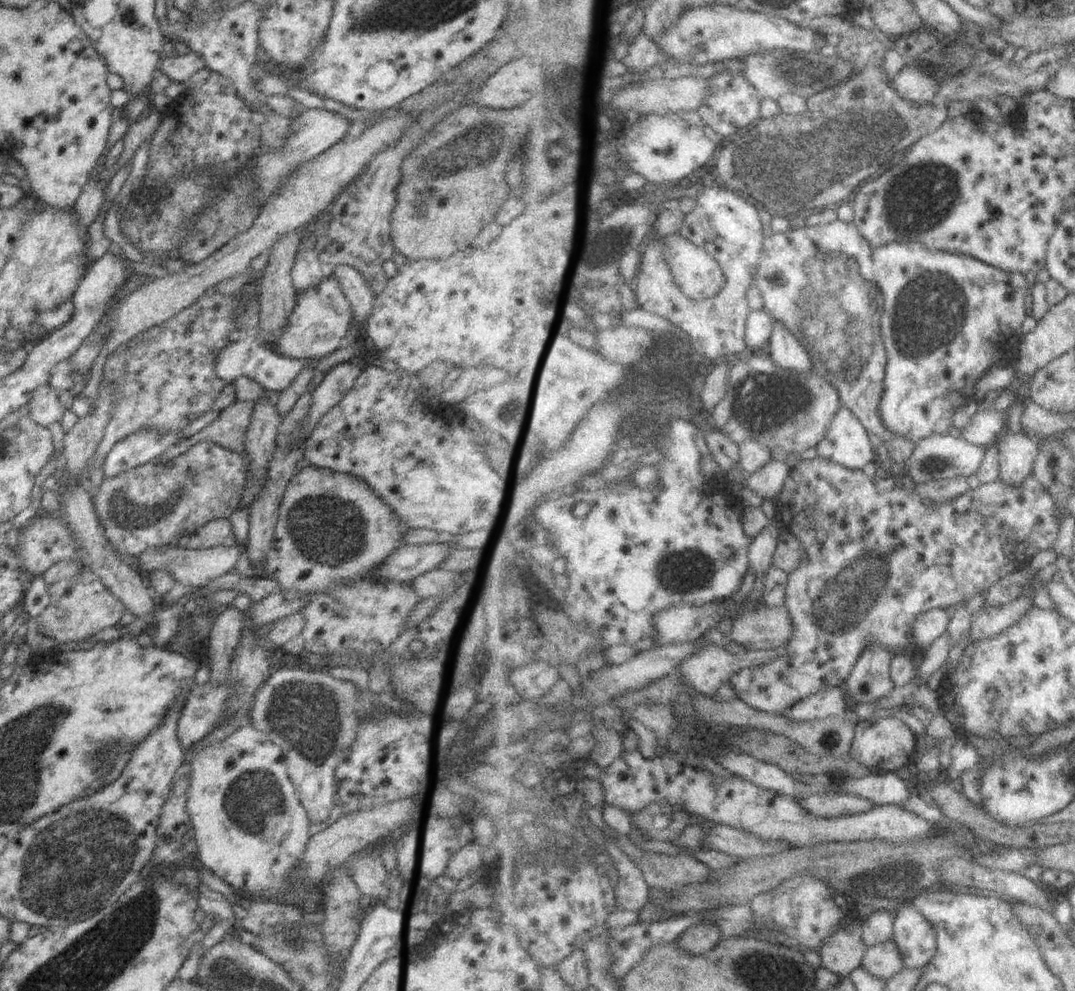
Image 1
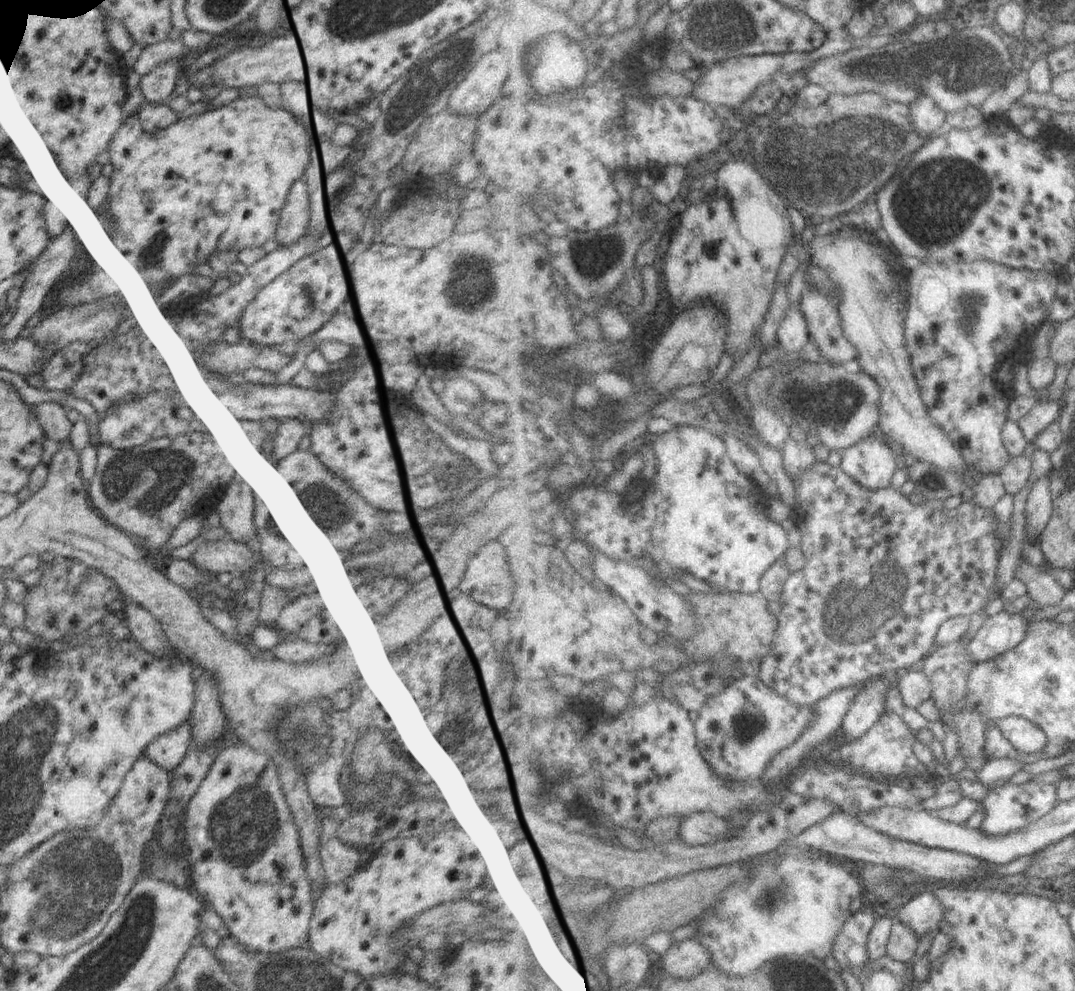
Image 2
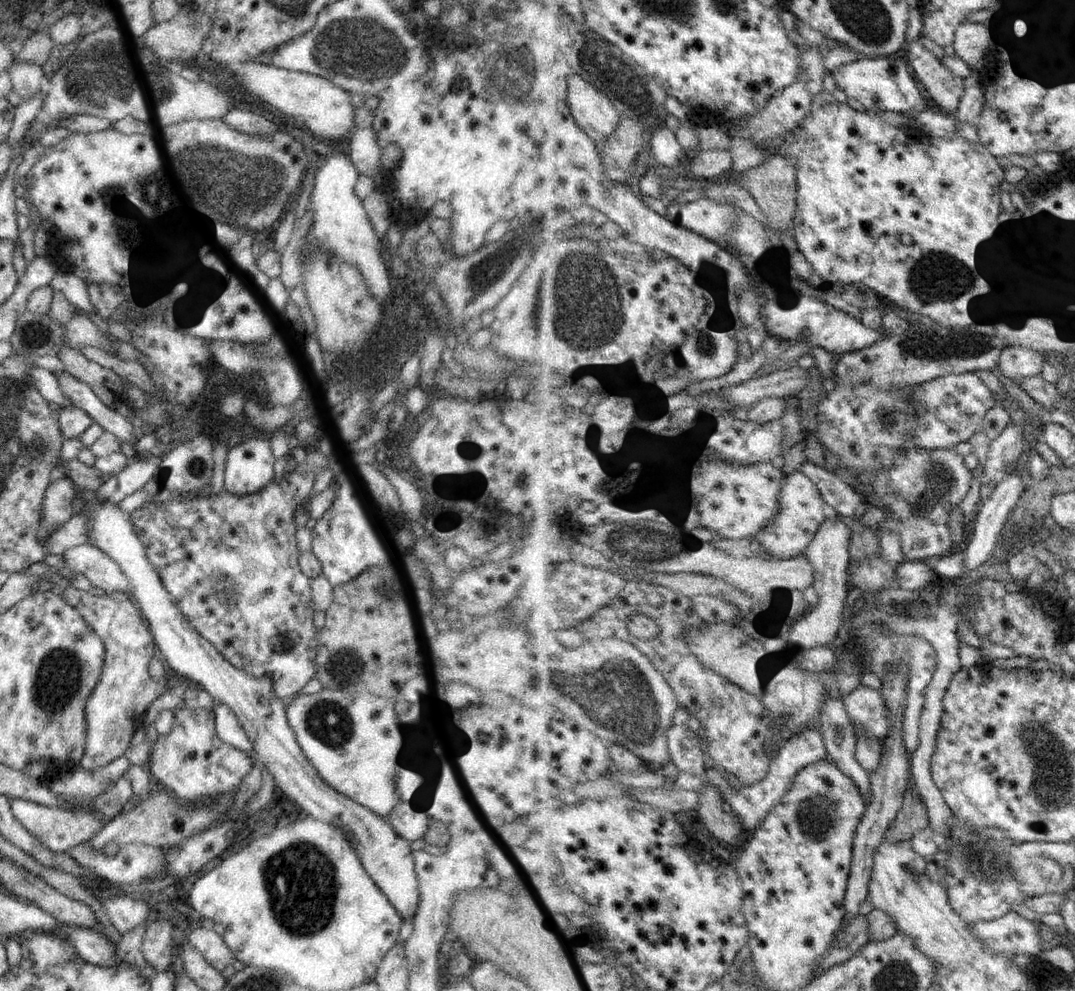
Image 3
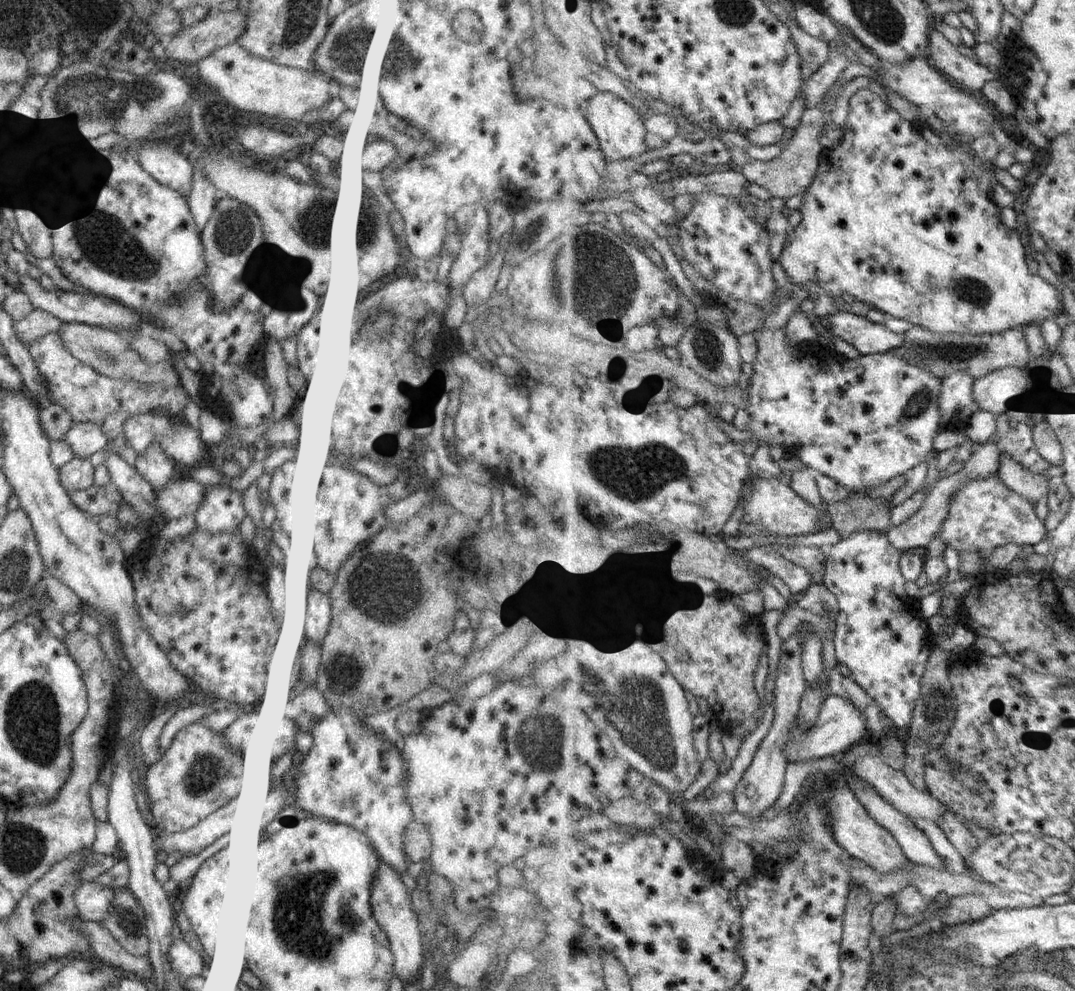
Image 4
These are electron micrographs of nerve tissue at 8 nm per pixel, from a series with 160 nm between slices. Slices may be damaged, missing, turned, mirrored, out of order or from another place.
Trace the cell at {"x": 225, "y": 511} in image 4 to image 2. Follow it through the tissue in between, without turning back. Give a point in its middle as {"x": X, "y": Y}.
{"x": 869, "y": 460}

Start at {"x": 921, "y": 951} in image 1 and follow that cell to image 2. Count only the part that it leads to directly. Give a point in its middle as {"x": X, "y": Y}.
{"x": 922, "y": 913}

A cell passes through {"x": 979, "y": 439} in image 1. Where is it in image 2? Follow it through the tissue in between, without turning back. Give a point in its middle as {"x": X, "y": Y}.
{"x": 1034, "y": 423}

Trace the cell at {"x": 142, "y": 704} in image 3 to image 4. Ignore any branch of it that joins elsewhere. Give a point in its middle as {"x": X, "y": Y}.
{"x": 32, "y": 838}

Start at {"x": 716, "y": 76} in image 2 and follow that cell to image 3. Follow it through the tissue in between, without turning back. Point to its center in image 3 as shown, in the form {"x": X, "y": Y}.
{"x": 325, "y": 107}

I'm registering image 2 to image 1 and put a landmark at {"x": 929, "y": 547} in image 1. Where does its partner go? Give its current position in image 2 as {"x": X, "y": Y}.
{"x": 939, "y": 560}

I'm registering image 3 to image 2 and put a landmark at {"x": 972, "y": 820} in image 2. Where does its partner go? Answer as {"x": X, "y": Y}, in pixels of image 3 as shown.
{"x": 101, "y": 825}

